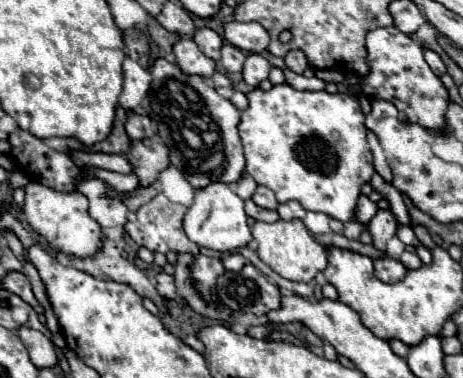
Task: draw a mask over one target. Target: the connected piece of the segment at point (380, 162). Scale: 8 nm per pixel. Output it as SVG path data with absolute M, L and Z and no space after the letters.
M370 130L367 132L367 142L368 145L371 145L375 171L378 172L386 182L392 183L393 176L390 167L388 166L386 156L380 147L376 135Z

